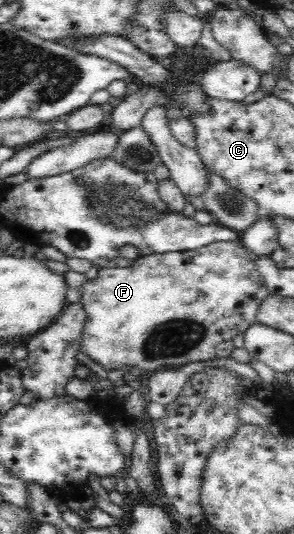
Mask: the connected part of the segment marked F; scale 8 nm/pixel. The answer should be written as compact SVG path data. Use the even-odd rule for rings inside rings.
M220 241L208 246L197 248L196 250L184 252L165 252L162 255L142 255L139 256L131 265L120 266L118 268L99 269L98 275L94 279L88 279L81 288L79 288L80 301L86 320L84 328L81 332L80 351L86 356L96 361L106 372L122 368L122 366L130 366L133 372L151 374L159 370L172 370L180 368L188 363L202 362L214 358L230 358L231 353L235 350L233 343L234 337L240 332L244 332L248 326L257 322L256 313L263 298L268 296L269 292L264 285L262 275L256 269L256 263L252 258L249 249L244 249L240 243L236 241Z

